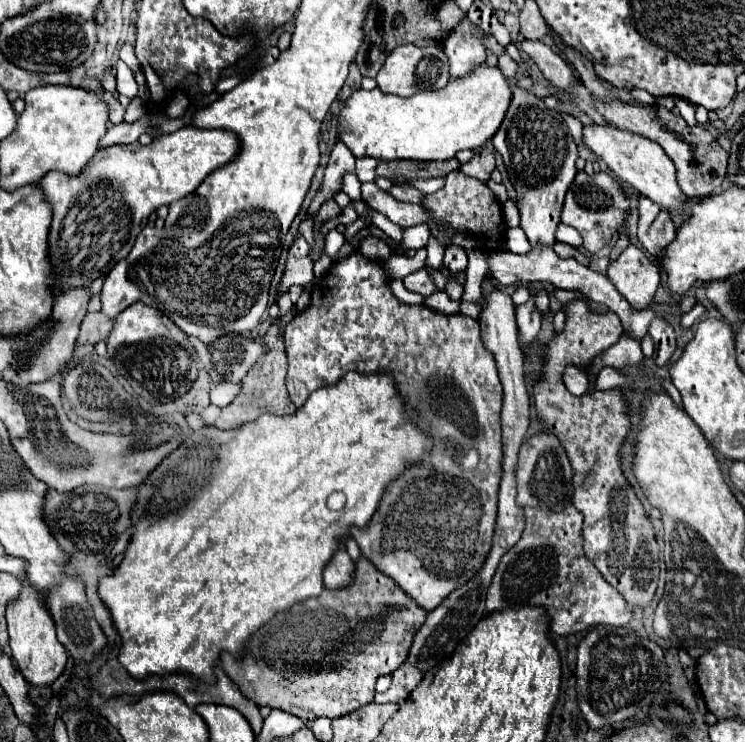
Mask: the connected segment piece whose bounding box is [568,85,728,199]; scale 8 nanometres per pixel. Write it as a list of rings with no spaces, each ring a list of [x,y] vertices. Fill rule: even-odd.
[[[580,85],[580,89],[576,89],[576,93],[568,93],[568,95],[598,125],[610,125],[610,127],[614,125],[616,129],[624,129],[624,131],[636,133],[640,137],[648,137],[650,141],[658,143],[676,163],[680,189],[684,189],[684,193],[688,197],[704,199],[704,197],[712,195],[714,189],[718,189],[726,181],[728,153],[712,137],[712,133],[706,127],[702,127],[702,125],[690,127],[682,119],[682,115],[674,115],[672,111],[668,111],[664,107],[656,107],[656,105],[628,105],[628,103],[596,103],[594,105],[594,99],[584,85]]]

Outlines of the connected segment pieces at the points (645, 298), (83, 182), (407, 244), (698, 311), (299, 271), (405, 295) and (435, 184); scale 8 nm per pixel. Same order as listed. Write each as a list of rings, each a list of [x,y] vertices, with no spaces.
[[[628,245],[614,261],[610,261],[606,275],[634,309],[644,309],[654,301],[660,269],[640,247]]]
[[[182,127],[170,135],[156,137],[150,145],[130,143],[100,149],[78,175],[44,175],[38,185],[48,205],[52,207],[52,225],[48,233],[48,263],[54,275],[54,291],[64,293],[74,287],[88,287],[94,279],[112,271],[112,267],[128,255],[134,239],[138,237],[138,231],[146,227],[148,217],[158,207],[172,205],[174,201],[194,193],[208,173],[228,163],[232,155],[236,155],[236,149],[238,145],[232,133],[224,133],[222,129]]]
[[[428,225],[408,227],[408,229],[404,229],[404,241],[402,241],[401,247],[405,250],[414,251],[422,249],[422,247],[426,247],[428,237],[430,237]]]
[[[694,305],[688,313],[684,313],[684,315],[682,315],[682,327],[684,327],[684,331],[688,331],[688,329],[692,327],[692,323],[694,323],[704,311],[706,311],[706,309],[704,309],[702,305]]]
[[[288,255],[286,271],[284,271],[284,277],[282,277],[282,293],[286,293],[292,285],[302,285],[304,287],[312,279],[314,279],[314,275],[312,275],[312,261],[310,261],[310,257],[296,259],[296,257]]]
[[[393,279],[390,283],[392,293],[406,304],[423,304],[424,297],[417,293],[408,291],[403,284],[402,280]]]
[[[416,179],[416,181],[396,181],[396,185],[412,185],[414,189],[418,189],[420,193],[434,193],[434,191],[438,191],[442,185],[444,185],[444,179],[426,179],[426,181],[422,181],[422,179]]]

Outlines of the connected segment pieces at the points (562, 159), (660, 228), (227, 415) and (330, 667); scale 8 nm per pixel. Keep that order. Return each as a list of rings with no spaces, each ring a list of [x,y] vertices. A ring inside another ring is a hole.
[[[516,87],[512,93],[512,105],[504,117],[504,125],[500,125],[496,137],[492,137],[492,143],[508,165],[508,173],[516,189],[520,227],[524,229],[526,237],[532,241],[532,245],[554,245],[554,231],[560,223],[564,195],[578,173],[578,149],[560,113],[548,109],[540,97]]]
[[[638,197],[638,239],[648,251],[648,255],[662,259],[666,247],[676,239],[676,227],[668,211],[662,211],[648,197]]]
[[[274,319],[274,323],[270,325],[268,333],[264,335],[264,353],[262,357],[258,357],[256,365],[250,369],[250,373],[242,379],[242,391],[238,393],[238,397],[226,405],[220,413],[220,417],[214,421],[216,427],[220,429],[234,429],[246,421],[254,421],[256,417],[260,417],[262,413],[276,413],[276,415],[282,415],[282,413],[294,413],[296,407],[292,405],[290,397],[288,397],[288,391],[286,391],[286,351],[284,351],[284,341],[282,341],[282,335],[280,335],[280,319]]]
[[[364,557],[356,563],[356,579],[350,587],[342,591],[324,593],[312,601],[304,601],[274,617],[248,645],[248,657],[236,661],[224,653],[222,669],[238,685],[242,695],[256,705],[268,705],[270,709],[280,709],[292,713],[304,721],[314,721],[318,717],[338,719],[374,701],[374,683],[380,675],[396,671],[404,663],[412,637],[416,629],[424,623],[424,609],[416,605],[390,577],[380,573]]]

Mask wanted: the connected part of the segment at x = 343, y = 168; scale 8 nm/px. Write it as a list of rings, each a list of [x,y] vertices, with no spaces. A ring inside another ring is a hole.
[[[338,139],[334,145],[334,151],[330,153],[330,161],[326,165],[326,173],[324,173],[324,181],[320,191],[316,193],[312,205],[310,205],[310,213],[316,213],[320,209],[320,203],[324,203],[326,199],[332,199],[334,193],[340,191],[340,181],[342,175],[354,171],[354,155],[350,153],[350,149]]]

